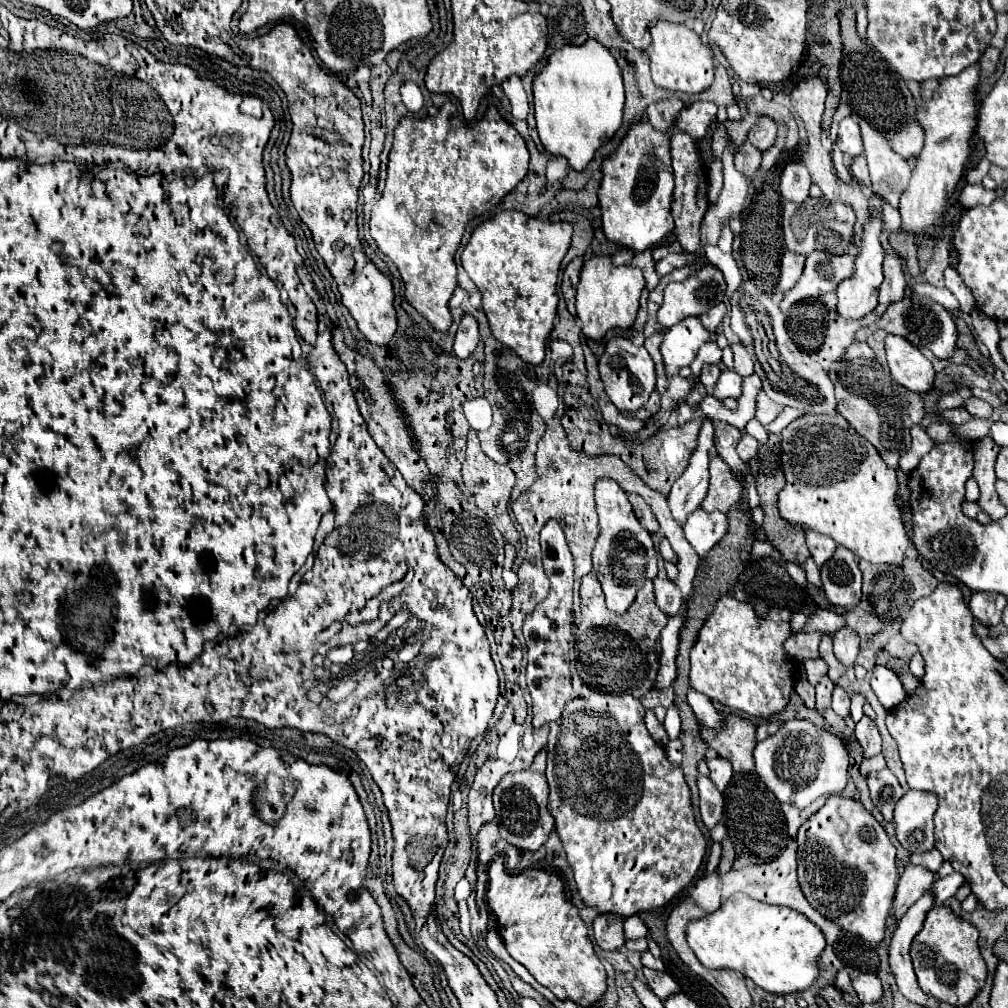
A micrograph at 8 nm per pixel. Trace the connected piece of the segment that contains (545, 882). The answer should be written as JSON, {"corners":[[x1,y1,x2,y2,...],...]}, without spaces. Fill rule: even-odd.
{"corners":[[496,857,488,869,486,901,496,915,498,935,502,937,506,951,558,999,570,999,582,1007,590,1007,604,995,604,965,594,953,588,929,578,917,578,909,566,901,564,883,558,873,546,869,509,873,504,869,502,857]]}

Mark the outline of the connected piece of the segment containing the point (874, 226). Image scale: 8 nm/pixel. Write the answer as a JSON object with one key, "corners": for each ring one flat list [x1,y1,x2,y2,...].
{"corners":[[872,215,870,223,866,225,864,231,866,233,864,233,864,239,862,239,860,255,856,259,854,277,850,277,848,281,842,281,836,289,836,295,838,295,836,311,844,319,862,319,868,313,872,313,874,307,878,305,878,287,882,283,882,261,884,261,884,249,880,245,880,221]]}

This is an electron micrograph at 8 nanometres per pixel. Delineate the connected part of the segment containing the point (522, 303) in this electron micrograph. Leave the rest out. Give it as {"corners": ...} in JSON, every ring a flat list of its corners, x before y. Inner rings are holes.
{"corners":[[502,211,500,215,482,221,474,231,472,239,462,251,462,267,476,283,478,291,482,293,482,309,488,317,492,335,506,347,514,349,518,357,522,357,530,365,540,365,544,361,546,341,552,331,556,319,556,283,560,263,570,247,572,239,572,225,570,223,546,223,534,217,528,217,520,211]]}

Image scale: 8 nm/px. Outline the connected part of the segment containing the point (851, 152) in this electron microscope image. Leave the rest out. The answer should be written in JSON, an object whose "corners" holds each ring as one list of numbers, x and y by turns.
{"corners":[[852,117,842,119,840,127,838,127,838,139,836,139,840,151,848,157,858,157,864,153,862,147,862,137,860,137,860,127]]}

